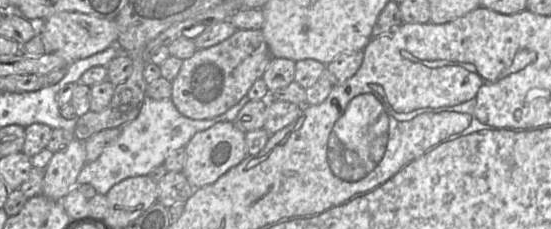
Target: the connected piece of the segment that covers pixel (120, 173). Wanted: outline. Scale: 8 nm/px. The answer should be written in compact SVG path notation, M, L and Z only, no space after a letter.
M245 95L220 116L193 120L181 115L171 99L155 100L146 96L138 116L120 128L117 140L105 148L94 162L84 165L77 177L77 185L90 184L98 194L106 195L114 185L126 178L146 176L163 165L172 151L185 147L196 133L209 129L219 122L234 122L239 111L248 102L249 98Z

